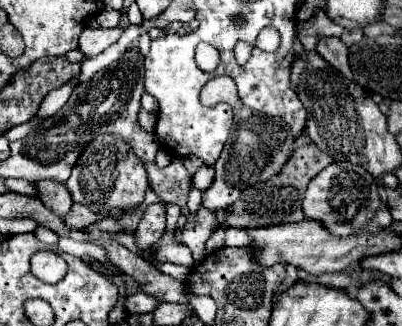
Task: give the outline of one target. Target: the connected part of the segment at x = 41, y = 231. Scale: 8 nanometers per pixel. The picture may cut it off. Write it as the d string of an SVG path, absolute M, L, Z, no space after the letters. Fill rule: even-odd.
M39 226L33 233L41 242L47 245L56 245L59 239L56 233L43 226Z

